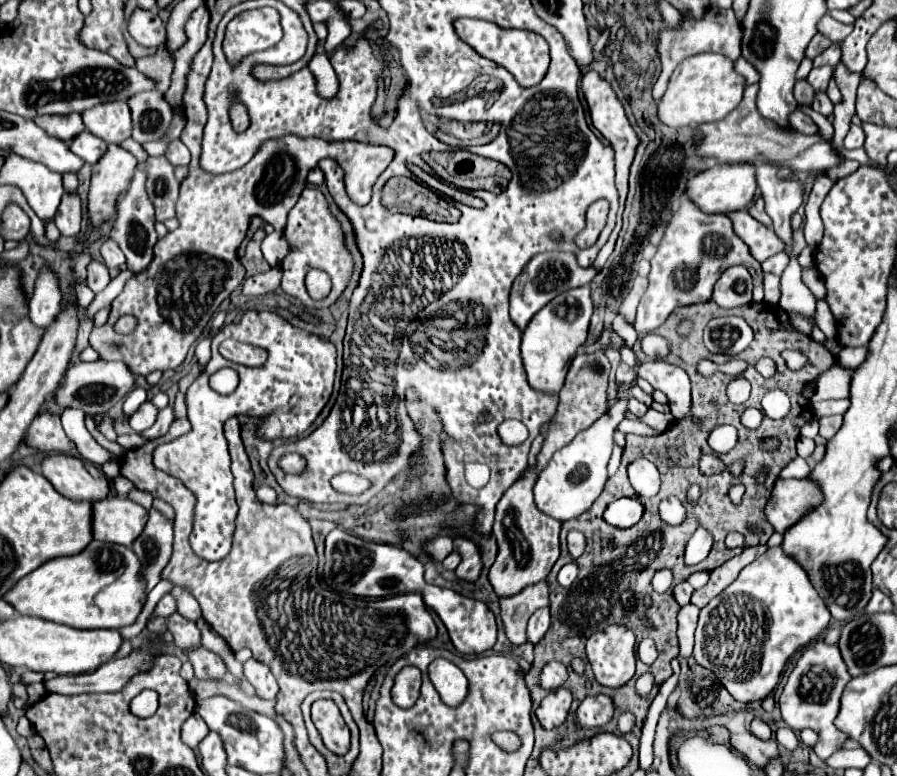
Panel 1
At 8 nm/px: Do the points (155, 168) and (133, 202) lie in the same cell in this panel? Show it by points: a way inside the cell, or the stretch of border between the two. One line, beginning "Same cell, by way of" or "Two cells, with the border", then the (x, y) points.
Two cells, with the border (137, 170), (142, 170), (146, 172), (147, 183), (145, 184), (145, 188), (148, 197), (152, 202), (152, 205), (155, 207), (155, 222)

